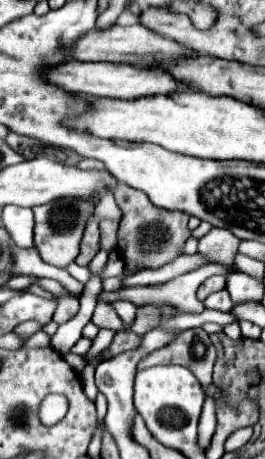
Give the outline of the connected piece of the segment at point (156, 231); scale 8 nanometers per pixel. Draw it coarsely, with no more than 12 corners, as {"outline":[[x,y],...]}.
{"outline":[[127,184],[123,212],[125,274],[159,268],[191,236],[185,212],[163,212]]}

